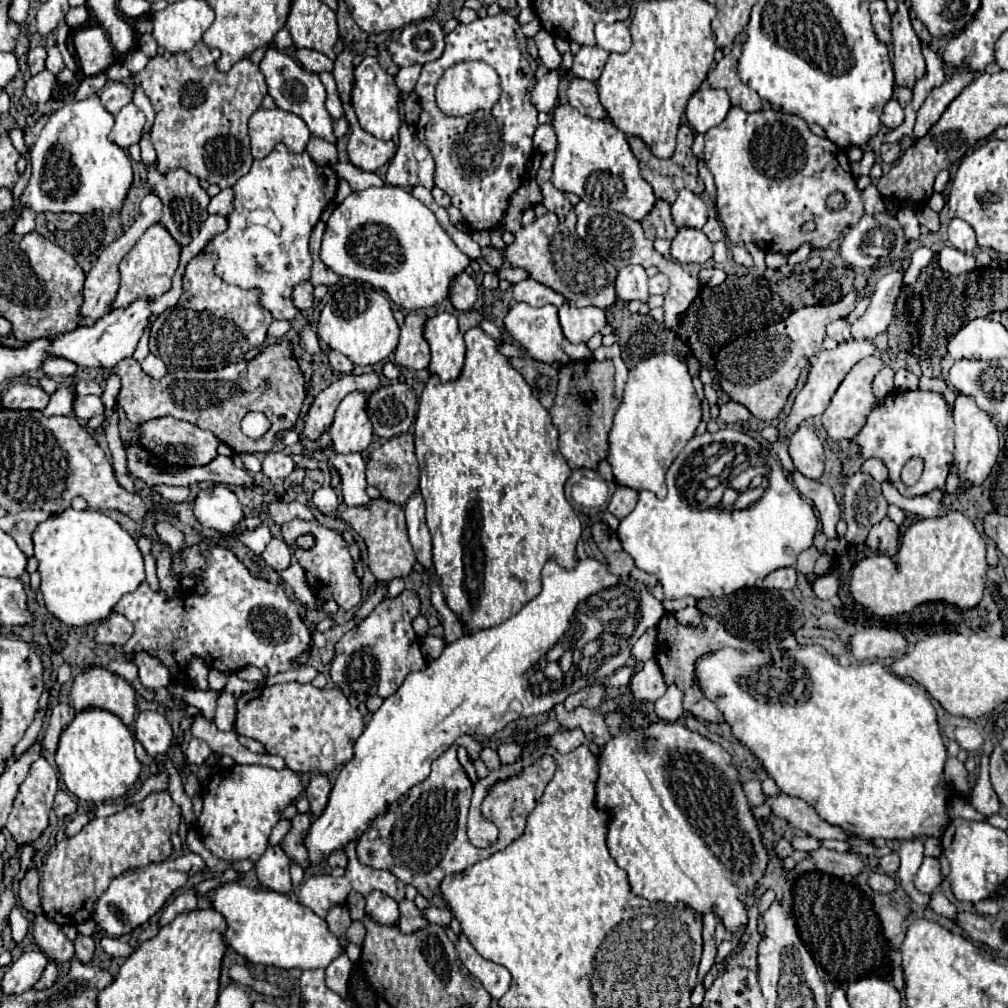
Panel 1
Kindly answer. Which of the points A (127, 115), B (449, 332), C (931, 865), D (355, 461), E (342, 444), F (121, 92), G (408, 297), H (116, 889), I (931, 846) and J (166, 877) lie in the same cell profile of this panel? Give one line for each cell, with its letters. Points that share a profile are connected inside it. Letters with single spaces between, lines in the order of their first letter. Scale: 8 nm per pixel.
A
B
C
D
E
F
G
H J
I

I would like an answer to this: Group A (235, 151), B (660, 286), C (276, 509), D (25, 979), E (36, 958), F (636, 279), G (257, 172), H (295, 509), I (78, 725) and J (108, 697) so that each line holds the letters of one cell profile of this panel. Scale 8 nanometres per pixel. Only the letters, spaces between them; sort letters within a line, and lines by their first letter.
A
B
C H
D E
F
G
I
J

